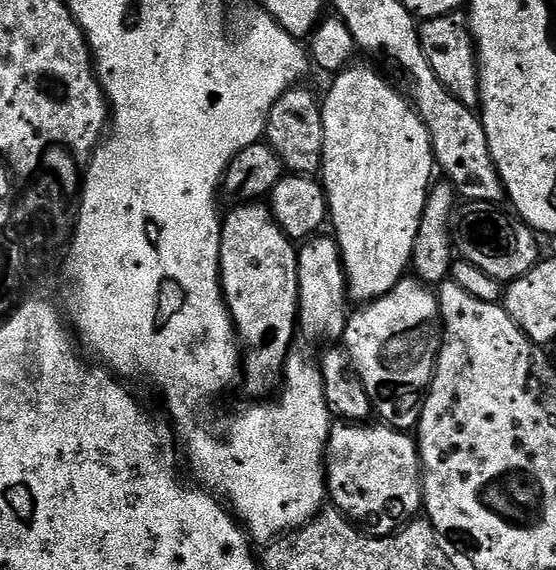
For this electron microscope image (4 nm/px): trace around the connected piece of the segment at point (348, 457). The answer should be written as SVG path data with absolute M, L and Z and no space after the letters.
M357 422L340 423L334 423L330 427L329 440L325 443L325 487L328 499L331 501L331 504L333 500L332 507L340 512L350 524L360 529L360 531L370 536L391 536L394 532L398 531L399 526L404 525L410 518L416 517L423 508L421 502L421 459L417 453L416 439L408 431L391 428L388 424L380 422L374 423L374 428L365 428L369 426L362 426Z

